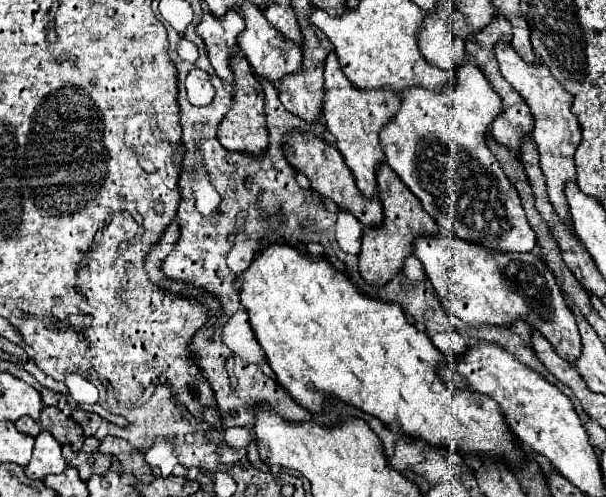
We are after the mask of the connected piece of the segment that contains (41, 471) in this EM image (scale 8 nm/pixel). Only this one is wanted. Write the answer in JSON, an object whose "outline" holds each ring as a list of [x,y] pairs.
{"outline":[[[40,433],[36,437],[32,461],[26,465],[26,475],[32,479],[44,479],[50,473],[60,473],[68,467],[66,459],[62,457],[60,443],[54,441],[52,435]]]}

